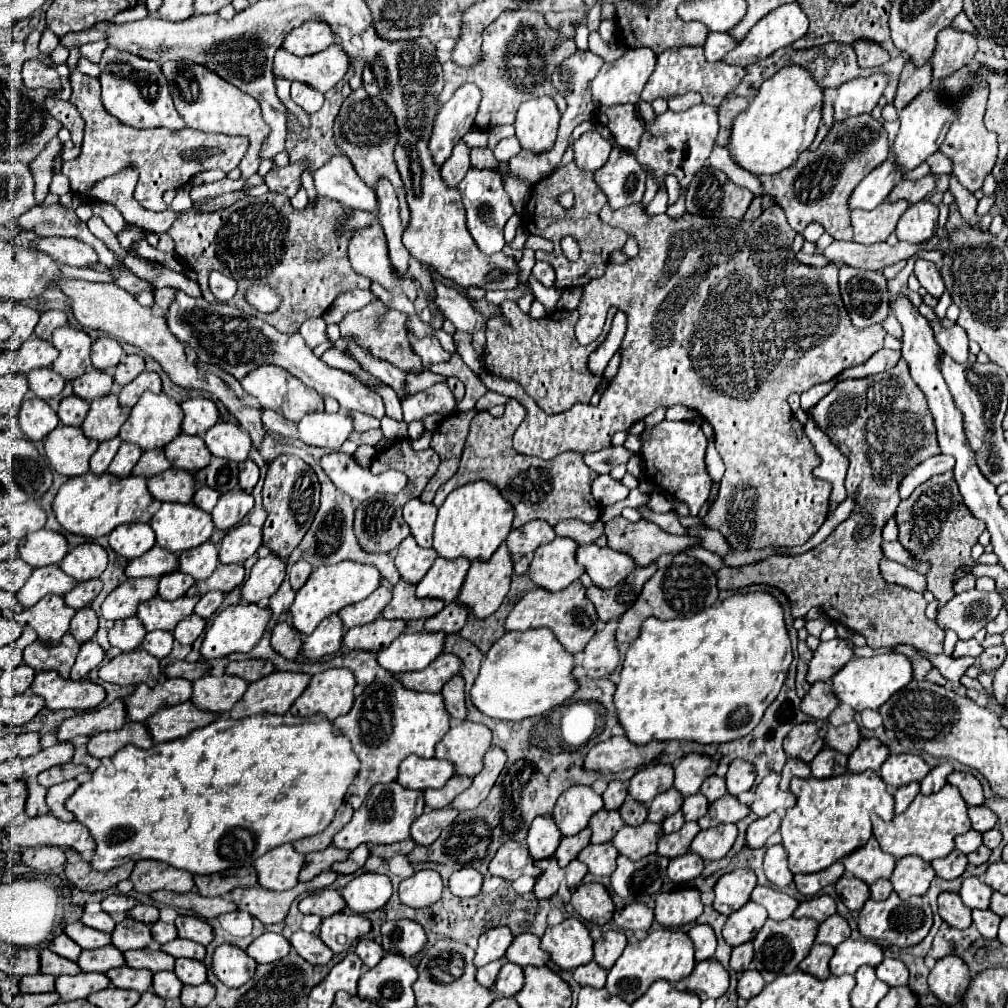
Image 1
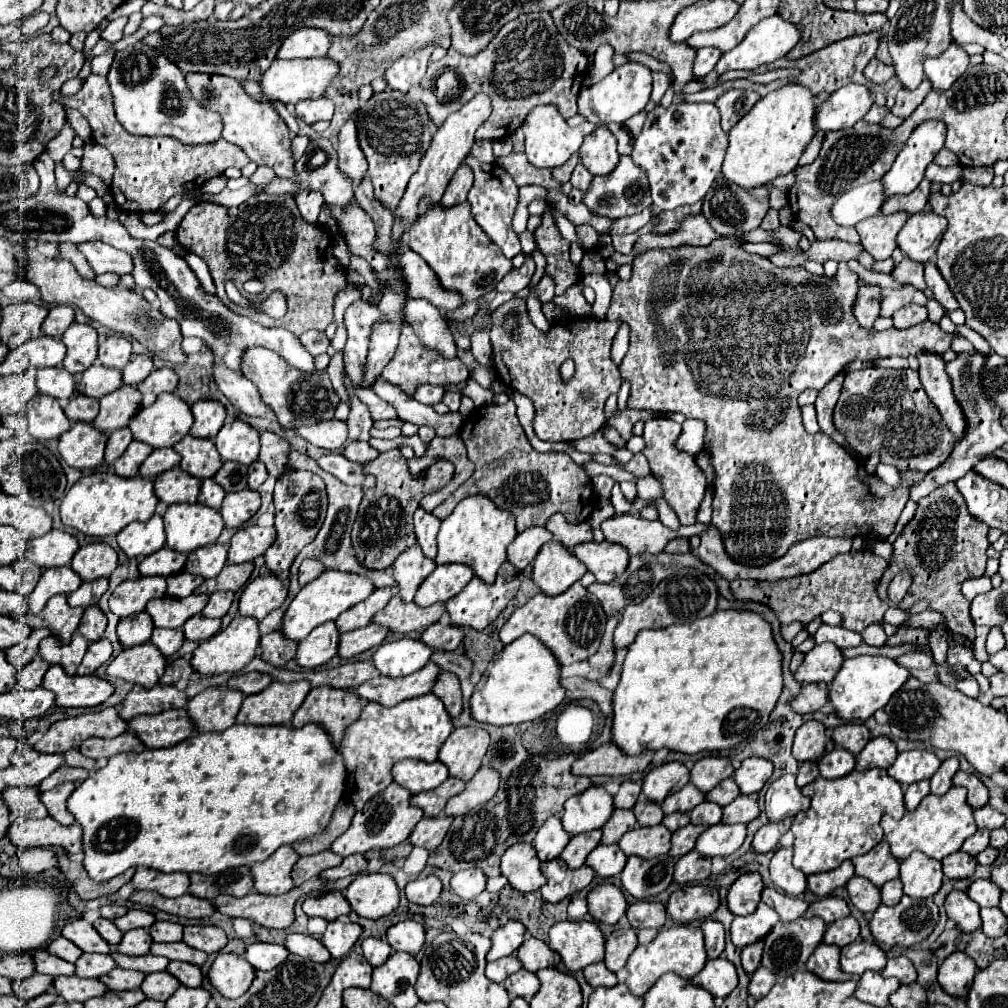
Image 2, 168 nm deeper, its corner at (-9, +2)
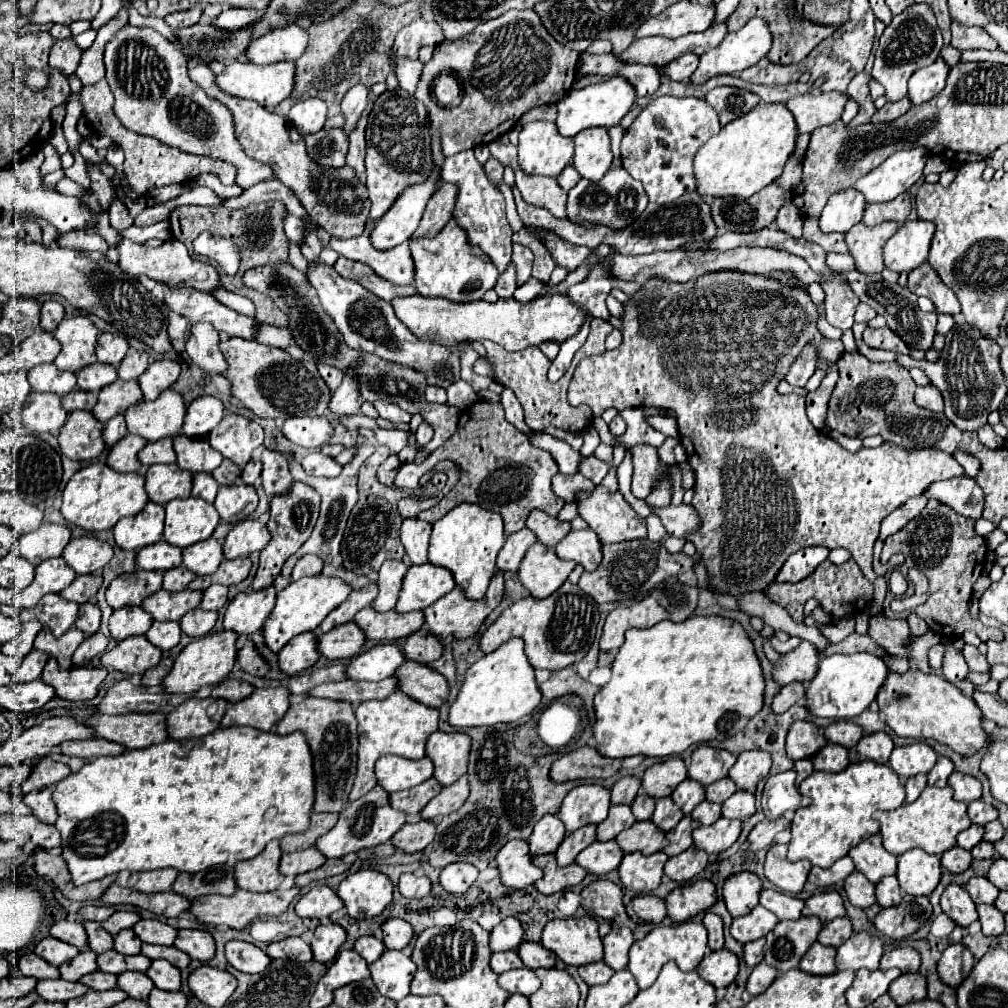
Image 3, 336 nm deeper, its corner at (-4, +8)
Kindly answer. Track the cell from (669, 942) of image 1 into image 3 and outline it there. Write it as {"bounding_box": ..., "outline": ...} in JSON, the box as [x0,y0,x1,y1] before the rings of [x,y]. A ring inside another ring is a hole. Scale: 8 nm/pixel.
{"bounding_box":[627,921,707,989],"outline":[[[687,921],[687,923],[669,925],[669,927],[659,925],[645,939],[635,941],[631,945],[631,949],[629,949],[629,967],[627,969],[637,979],[639,989],[647,989],[655,983],[661,967],[667,961],[675,961],[681,971],[693,971],[701,963],[705,951],[707,951],[707,929],[701,923]]]}

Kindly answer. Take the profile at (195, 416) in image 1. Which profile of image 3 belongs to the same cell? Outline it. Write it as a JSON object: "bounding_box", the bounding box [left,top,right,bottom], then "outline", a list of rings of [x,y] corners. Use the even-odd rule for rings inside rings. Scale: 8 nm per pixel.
{"bounding_box":[181,397,223,437],"outline":[[[197,397],[187,405],[187,415],[181,427],[181,433],[185,437],[205,437],[209,435],[219,421],[223,419],[223,403],[217,397]]]}

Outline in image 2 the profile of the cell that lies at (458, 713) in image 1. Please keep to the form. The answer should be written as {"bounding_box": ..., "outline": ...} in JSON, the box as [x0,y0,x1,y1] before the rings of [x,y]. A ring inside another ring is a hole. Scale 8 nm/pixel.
{"bounding_box":[432,671,462,717],"outline":[[[442,671],[434,689],[432,689],[432,693],[438,695],[444,701],[446,711],[452,717],[458,717],[462,713],[462,689],[460,689],[460,681],[454,673]]]}

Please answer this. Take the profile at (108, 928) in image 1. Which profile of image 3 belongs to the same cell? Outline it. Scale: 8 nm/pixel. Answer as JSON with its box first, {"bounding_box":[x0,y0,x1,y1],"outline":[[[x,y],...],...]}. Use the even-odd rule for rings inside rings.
{"bounding_box":[83,923,113,953],"outline":[[[83,923],[85,927],[85,933],[87,933],[87,947],[93,951],[93,953],[105,953],[109,949],[113,949],[113,937],[101,927],[101,923]]]}

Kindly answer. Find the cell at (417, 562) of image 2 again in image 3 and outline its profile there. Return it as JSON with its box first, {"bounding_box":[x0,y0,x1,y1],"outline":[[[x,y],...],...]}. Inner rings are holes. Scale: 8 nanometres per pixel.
{"bounding_box":[373,559,409,613],"outline":[[[387,559],[383,563],[383,567],[379,569],[379,579],[377,579],[379,595],[373,601],[375,611],[385,613],[385,611],[391,611],[395,607],[395,601],[397,601],[397,595],[399,595],[399,589],[403,585],[403,577],[405,577],[407,569],[409,569],[409,563],[405,563],[405,561]]]}

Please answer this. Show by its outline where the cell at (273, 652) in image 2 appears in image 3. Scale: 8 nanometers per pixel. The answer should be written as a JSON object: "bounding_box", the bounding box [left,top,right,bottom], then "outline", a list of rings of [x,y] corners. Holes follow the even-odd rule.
{"bounding_box":[237,641,269,677],"outline":[[[247,641],[247,643],[237,651],[237,663],[239,663],[239,667],[241,667],[245,673],[251,673],[251,675],[255,675],[255,677],[265,677],[267,671],[269,671],[267,663],[259,657],[259,653],[255,651],[255,647],[253,647],[251,641]]]}

